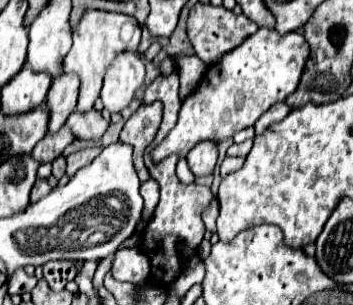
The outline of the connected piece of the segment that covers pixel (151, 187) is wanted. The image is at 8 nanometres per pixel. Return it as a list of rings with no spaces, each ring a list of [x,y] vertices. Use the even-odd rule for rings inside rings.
[[[153,179],[141,183],[140,187],[141,197],[143,197],[144,208],[142,212],[142,220],[147,223],[153,213],[153,207],[157,207],[157,195],[159,195],[159,187]]]

